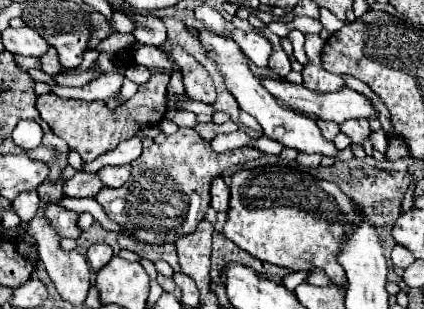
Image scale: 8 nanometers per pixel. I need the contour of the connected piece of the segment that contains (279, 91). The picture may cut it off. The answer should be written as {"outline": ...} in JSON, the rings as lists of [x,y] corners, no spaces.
{"outline":[[[262,78],[262,84],[266,86],[266,90],[270,94],[274,94],[280,102],[284,102],[286,106],[290,106],[296,112],[304,112],[304,114],[312,114],[318,116],[322,120],[334,120],[334,122],[344,122],[350,118],[370,118],[370,116],[378,116],[376,110],[372,108],[372,104],[368,102],[368,98],[364,98],[362,94],[350,90],[350,88],[342,88],[334,94],[316,94],[310,92],[308,88],[304,88],[302,84],[290,84],[286,80],[276,80],[276,78]]]}

